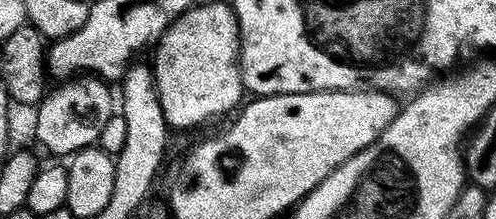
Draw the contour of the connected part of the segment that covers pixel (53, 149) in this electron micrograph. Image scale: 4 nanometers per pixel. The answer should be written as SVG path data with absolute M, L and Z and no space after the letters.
M71 77L61 82L55 91L53 88L36 107L38 116L34 119L34 135L38 138L39 145L50 155L66 155L65 157L95 146L99 142L103 125L116 113L116 95L115 92L114 95L110 92L110 87L111 84L101 77Z

